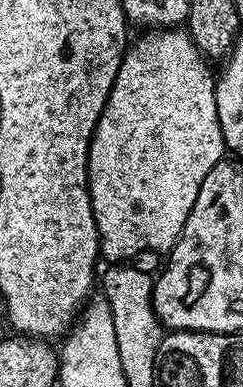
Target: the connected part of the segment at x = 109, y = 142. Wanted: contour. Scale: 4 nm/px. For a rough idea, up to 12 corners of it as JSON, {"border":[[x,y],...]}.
{"border":[[183,29],[123,54],[87,154],[99,253],[170,252],[225,158]]}

